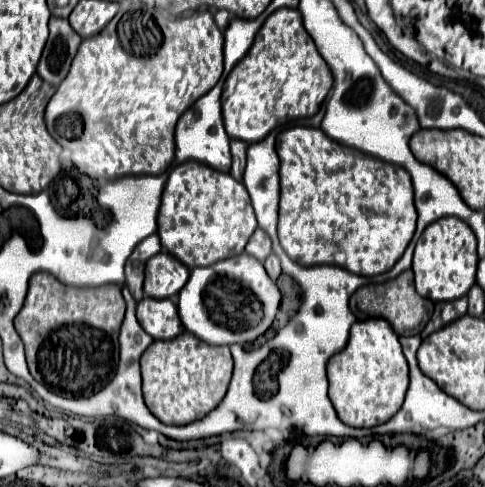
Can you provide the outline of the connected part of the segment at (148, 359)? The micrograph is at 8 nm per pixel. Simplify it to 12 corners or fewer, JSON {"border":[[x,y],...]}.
{"border":[[191,332],[141,356],[143,396],[165,424],[209,414],[231,382],[229,346]]}

